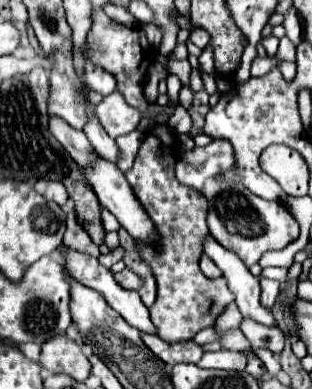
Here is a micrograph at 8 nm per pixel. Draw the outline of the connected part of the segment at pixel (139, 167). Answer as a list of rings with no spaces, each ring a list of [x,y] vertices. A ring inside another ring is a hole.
[[[157,124],[145,136],[135,156],[133,168],[125,174],[133,194],[149,214],[159,236],[157,244],[135,240],[135,248],[157,280],[157,300],[153,302],[149,312],[151,322],[157,326],[157,336],[165,342],[191,340],[199,330],[213,326],[217,316],[235,300],[225,276],[211,280],[199,270],[199,258],[205,244],[203,240],[209,236],[209,204],[199,190],[181,184],[175,178],[177,156],[177,134],[167,124]]]

